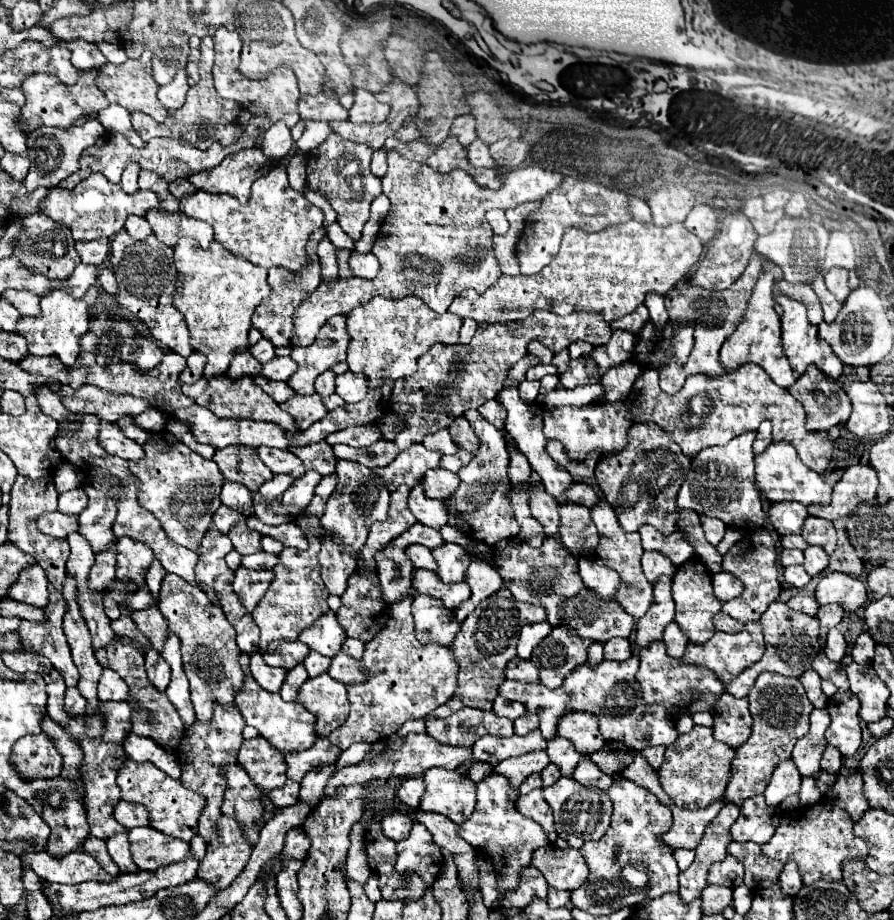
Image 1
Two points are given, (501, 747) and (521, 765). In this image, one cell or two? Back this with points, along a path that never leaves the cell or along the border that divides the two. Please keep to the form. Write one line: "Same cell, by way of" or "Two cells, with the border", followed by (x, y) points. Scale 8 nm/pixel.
Two cells, with the border (493, 769), (504, 760), (516, 756), (521, 756), (533, 751), (545, 751)

